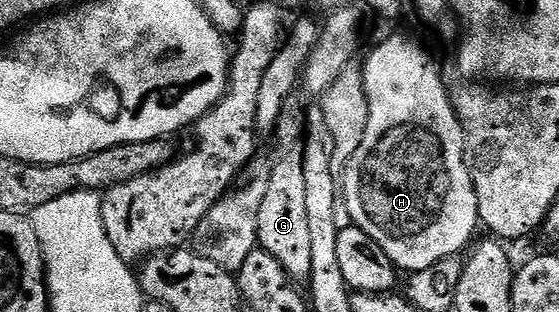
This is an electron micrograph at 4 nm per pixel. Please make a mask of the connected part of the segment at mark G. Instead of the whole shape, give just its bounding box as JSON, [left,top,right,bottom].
[257,153,312,281]

